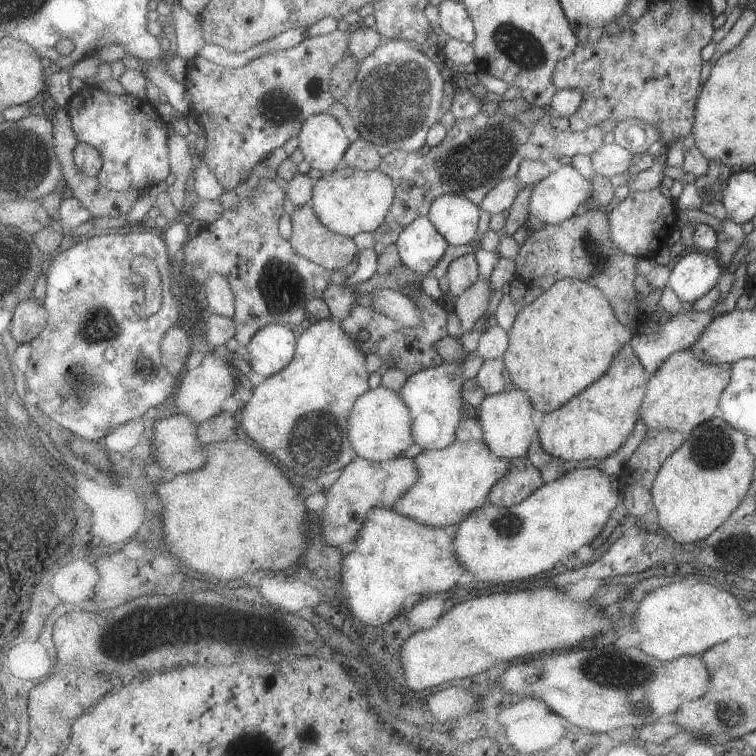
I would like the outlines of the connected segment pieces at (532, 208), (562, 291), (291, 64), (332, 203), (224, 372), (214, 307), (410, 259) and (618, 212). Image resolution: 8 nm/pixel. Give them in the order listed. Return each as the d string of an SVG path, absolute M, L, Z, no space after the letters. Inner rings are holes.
M555 165L549 176L533 189L529 199L529 215L545 224L556 225L570 219L591 202L592 184L583 178L571 165Z
M563 279L558 283L555 283L549 290L544 291L535 301L528 306L523 306L521 312L519 312L514 327L510 332L510 347L504 354L506 370L509 372L511 382L515 384L519 389L524 390L530 394L536 410L541 412L541 415L546 415L550 412L555 412L558 408L561 408L564 404L567 404L571 400L572 396L578 395L582 390L589 387L597 379L601 378L605 372L610 368L610 364L614 360L614 356L618 354L620 349L627 346L630 342L633 334L629 329L618 320L615 316L615 312L612 309L610 301L607 300L607 296L603 294L598 288L593 285L587 284L587 281L577 279Z
M337 29L328 35L318 37L307 35L297 46L261 56L237 70L217 64L203 55L187 62L184 85L192 96L193 118L202 129L208 131L206 162L226 190L241 192L251 182L250 178L245 178L245 174L251 172L253 166L265 162L274 150L285 146L291 138L299 141L303 125L310 116L329 112L333 108L333 104L338 101L332 93L334 68L350 54L352 34L348 30Z
M342 165L317 181L311 205L323 224L331 230L355 238L361 232L375 232L386 222L397 190L398 184L387 173L381 172L381 169L362 171Z
M213 352L206 353L203 360L192 370L185 372L179 378L176 389L175 405L177 414L183 413L192 418L197 424L201 424L223 410L223 402L227 398L237 397L236 389L239 387L238 378L233 374L233 366ZM221 358L221 359L220 359Z
M210 272L205 284L208 312L227 318L236 315L236 294L228 276L220 272Z
M430 215L420 216L403 230L398 240L403 264L409 269L426 274L445 256L450 242L435 228Z
M658 188L648 191L629 191L626 198L607 214L611 238L615 246L624 253L639 259L651 259L660 248L668 247L667 238L677 228L677 208Z

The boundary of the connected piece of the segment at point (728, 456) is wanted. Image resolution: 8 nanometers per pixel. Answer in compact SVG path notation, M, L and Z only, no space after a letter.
M715 415L712 419L692 428L685 437L684 443L661 463L650 491L657 524L664 534L681 544L707 539L741 504L754 471L754 456L747 450L746 438L743 431L735 430L721 416Z

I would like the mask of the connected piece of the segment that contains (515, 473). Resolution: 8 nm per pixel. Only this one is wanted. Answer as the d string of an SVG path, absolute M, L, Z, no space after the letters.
M529 457L512 460L510 474L490 492L489 502L498 507L513 507L529 498L545 484L542 472Z

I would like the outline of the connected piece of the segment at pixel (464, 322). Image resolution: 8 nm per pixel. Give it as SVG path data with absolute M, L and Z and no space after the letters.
M489 279L478 280L473 287L469 287L455 303L457 317L462 327L462 334L469 334L476 329L476 325L489 310L489 296L491 296L491 282Z

